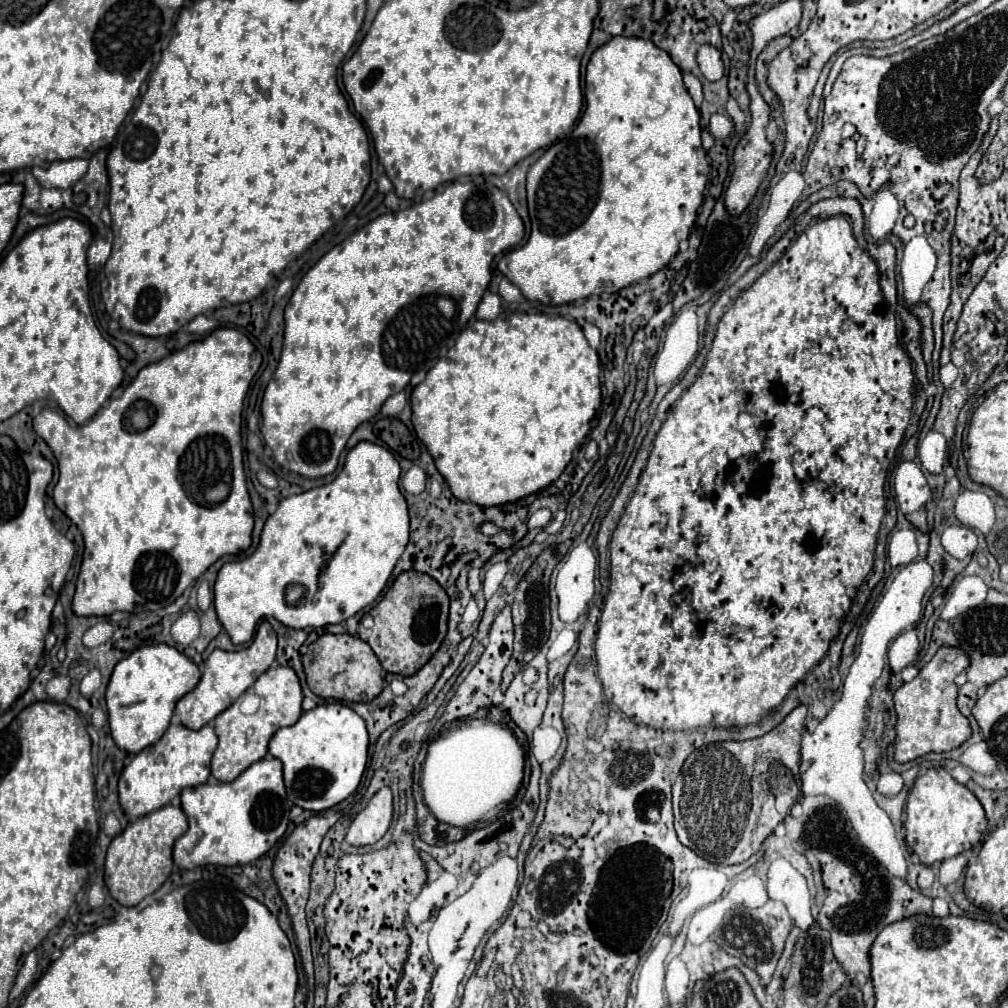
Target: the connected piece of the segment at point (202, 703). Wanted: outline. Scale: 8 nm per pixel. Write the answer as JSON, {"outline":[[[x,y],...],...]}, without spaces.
{"outline":[[[262,621],[250,647],[242,651],[214,649],[204,663],[204,673],[200,683],[188,695],[184,695],[176,705],[176,715],[180,717],[182,725],[186,725],[188,729],[200,729],[210,721],[214,721],[216,715],[226,711],[250,685],[254,685],[254,681],[266,669],[270,669],[270,665],[276,660],[277,643],[277,634],[272,631],[270,623]]]}

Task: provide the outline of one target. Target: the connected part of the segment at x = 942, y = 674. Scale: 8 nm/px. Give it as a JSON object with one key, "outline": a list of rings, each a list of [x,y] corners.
{"outline":[[[940,647],[938,653],[920,669],[920,673],[914,677],[914,681],[904,683],[896,693],[894,693],[894,709],[896,709],[896,739],[894,739],[894,761],[896,763],[908,763],[916,757],[922,757],[930,751],[936,753],[946,753],[956,747],[960,747],[968,737],[970,737],[970,723],[968,719],[958,711],[956,707],[956,695],[958,687],[954,685],[954,677],[960,675],[968,667],[970,659],[962,649],[950,649],[950,647]]]}

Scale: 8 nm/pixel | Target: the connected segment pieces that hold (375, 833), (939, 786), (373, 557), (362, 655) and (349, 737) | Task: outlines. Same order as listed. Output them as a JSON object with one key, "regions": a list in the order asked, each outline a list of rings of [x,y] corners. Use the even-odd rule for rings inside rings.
{"regions":[[[[382,787],[352,821],[346,835],[348,843],[374,845],[380,841],[392,823],[392,813],[392,791],[390,787]]],[[[942,767],[922,773],[908,795],[906,805],[906,843],[918,855],[920,863],[932,865],[972,849],[986,831],[986,817],[980,801]]],[[[360,441],[352,451],[348,451],[344,469],[332,483],[282,499],[276,513],[266,519],[256,553],[240,561],[226,563],[218,571],[214,585],[214,607],[232,643],[234,645],[248,643],[256,631],[256,625],[264,617],[274,617],[276,621],[280,621],[290,629],[306,629],[306,627],[320,629],[326,625],[342,623],[348,617],[356,615],[360,609],[374,603],[382,593],[382,589],[386,587],[396,561],[404,553],[409,541],[409,510],[406,499],[400,493],[398,481],[400,481],[400,465],[394,459],[394,455],[376,443]],[[342,545],[344,545],[344,563],[330,567],[334,553]],[[314,557],[322,557],[322,565],[326,561],[326,567],[320,569],[318,591],[312,597]]],[[[322,635],[318,641],[308,645],[302,663],[308,687],[322,699],[370,703],[384,689],[384,669],[370,645],[358,635]]],[[[324,703],[302,713],[296,725],[282,727],[270,739],[270,753],[284,765],[288,799],[308,811],[324,811],[350,797],[368,763],[368,731],[364,719],[342,703]]]]}

